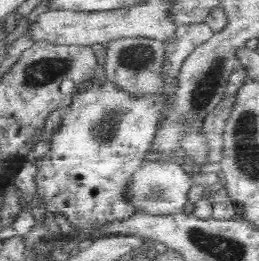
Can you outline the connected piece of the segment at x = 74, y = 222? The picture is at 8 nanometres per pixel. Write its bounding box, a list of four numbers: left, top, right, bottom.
[35,80,163,233]

